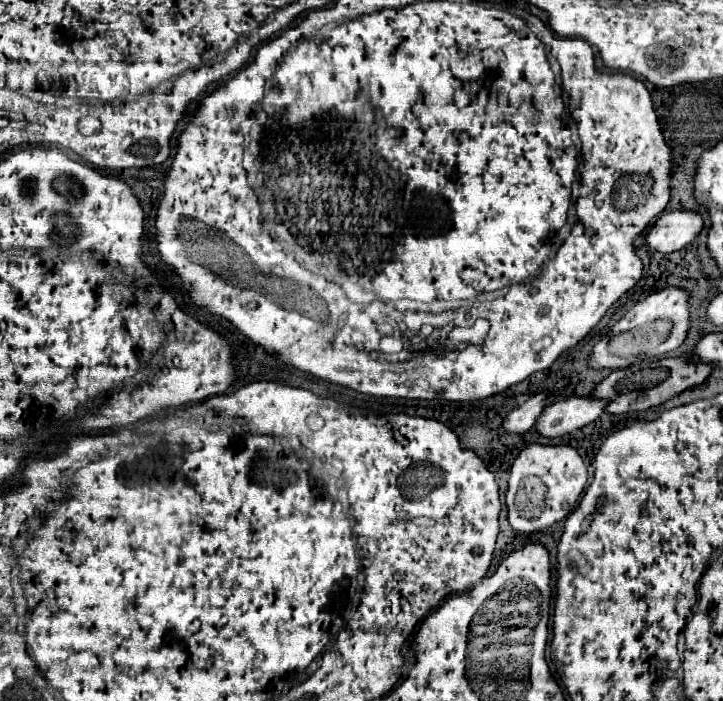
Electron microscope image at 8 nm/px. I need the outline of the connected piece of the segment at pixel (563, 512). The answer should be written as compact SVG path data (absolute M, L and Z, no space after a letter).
M528 444L510 468L506 508L508 522L520 534L534 534L568 518L588 484L588 468L568 444Z

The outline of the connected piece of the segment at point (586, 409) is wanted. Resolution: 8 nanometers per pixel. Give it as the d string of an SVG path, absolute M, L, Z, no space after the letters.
M590 396L586 398L568 398L562 402L556 402L538 416L534 428L540 436L546 438L558 438L564 434L572 434L586 424L594 422L596 416L604 412L606 400L594 400Z

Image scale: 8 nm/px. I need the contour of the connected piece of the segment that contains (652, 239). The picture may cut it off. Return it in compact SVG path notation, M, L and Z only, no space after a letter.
M666 212L652 224L644 236L650 250L672 254L684 248L702 230L702 216L694 212Z

